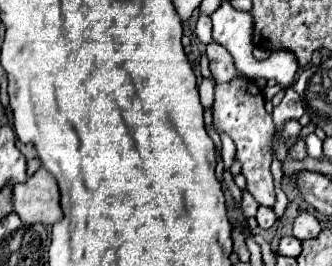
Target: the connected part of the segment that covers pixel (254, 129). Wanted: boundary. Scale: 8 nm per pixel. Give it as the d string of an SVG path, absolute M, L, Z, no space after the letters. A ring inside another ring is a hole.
M235 78L227 84L215 84L215 102L213 102L213 128L215 132L225 132L237 146L237 160L243 166L243 176L247 180L247 190L263 206L275 204L275 190L271 178L271 138L275 124L271 114L265 112L263 90L255 86L251 78ZM247 84L247 88L243 88Z

